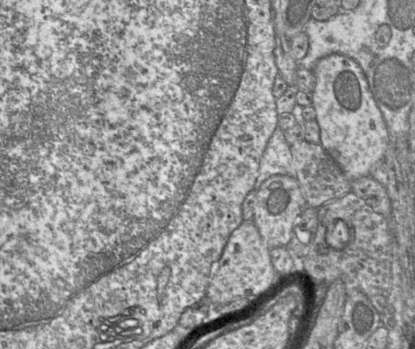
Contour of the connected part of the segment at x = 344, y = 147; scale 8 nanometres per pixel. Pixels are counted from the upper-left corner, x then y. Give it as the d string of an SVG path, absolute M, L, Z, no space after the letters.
M334 53L318 60L313 73L316 85L312 105L320 128L321 146L348 180L369 176L373 165L384 159L390 135L362 68L355 60Z

